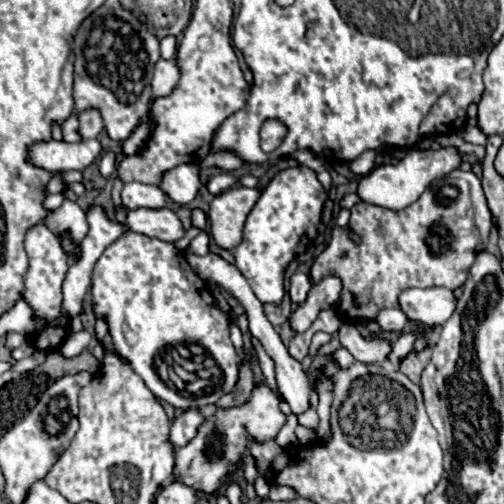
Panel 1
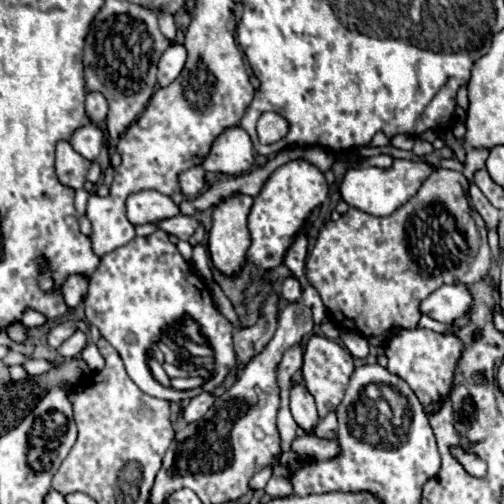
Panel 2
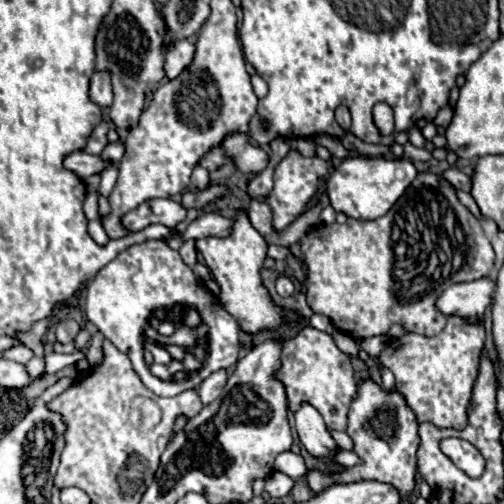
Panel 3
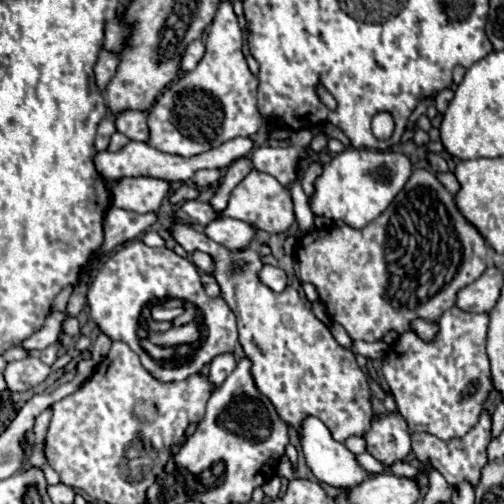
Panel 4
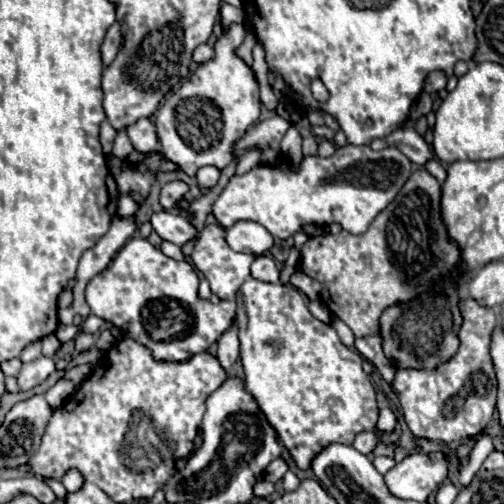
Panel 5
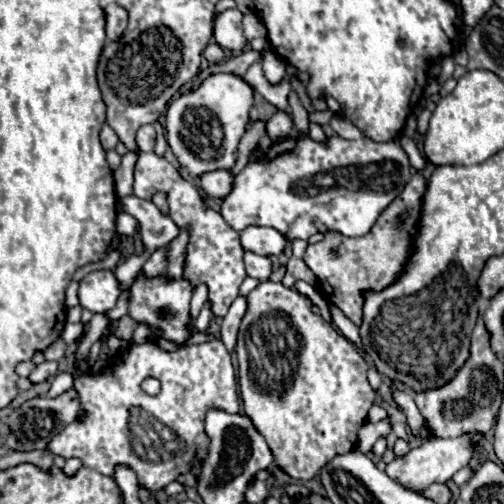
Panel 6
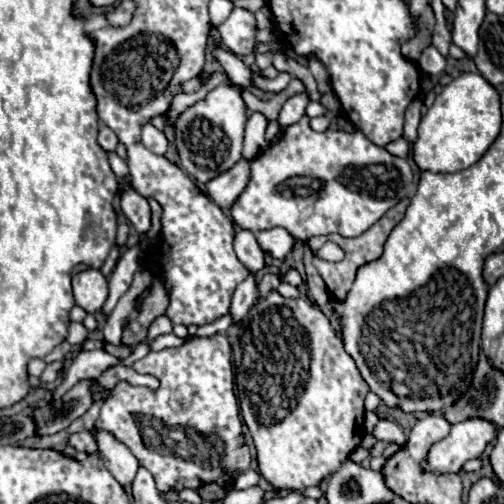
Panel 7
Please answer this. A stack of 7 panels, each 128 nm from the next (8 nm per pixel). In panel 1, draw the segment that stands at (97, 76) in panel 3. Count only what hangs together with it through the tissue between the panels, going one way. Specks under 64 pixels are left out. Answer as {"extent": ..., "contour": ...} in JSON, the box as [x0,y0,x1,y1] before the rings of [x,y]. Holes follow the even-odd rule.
{"extent":[78,110,104,140],"contour":[[[84,110],[84,112],[78,112],[78,118],[80,118],[80,136],[86,140],[86,138],[96,138],[104,124],[102,124],[102,118],[98,114],[98,110]]]}

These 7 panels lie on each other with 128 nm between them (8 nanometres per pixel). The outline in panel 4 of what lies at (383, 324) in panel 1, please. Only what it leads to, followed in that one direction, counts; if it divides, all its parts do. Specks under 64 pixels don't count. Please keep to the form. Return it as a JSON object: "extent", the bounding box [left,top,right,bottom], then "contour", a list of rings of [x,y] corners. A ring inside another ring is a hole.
{"extent":[382,306,492,440],"contour":[[[456,306],[444,312],[440,320],[438,334],[426,342],[416,332],[404,332],[396,344],[390,346],[382,372],[394,398],[400,402],[400,414],[406,418],[412,432],[428,432],[442,440],[464,436],[476,422],[484,408],[484,400],[492,390],[490,378],[490,362],[486,356],[486,330],[488,330],[488,314],[470,314]]]}

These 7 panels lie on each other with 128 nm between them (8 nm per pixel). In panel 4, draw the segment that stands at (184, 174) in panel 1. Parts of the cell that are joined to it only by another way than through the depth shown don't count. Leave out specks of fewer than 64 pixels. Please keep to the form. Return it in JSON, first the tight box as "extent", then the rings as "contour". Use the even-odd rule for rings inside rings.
{"extent":[192,170,220,188],"contour":[[[198,170],[194,176],[192,176],[192,182],[198,186],[198,188],[206,188],[206,186],[212,186],[220,180],[220,170]]]}

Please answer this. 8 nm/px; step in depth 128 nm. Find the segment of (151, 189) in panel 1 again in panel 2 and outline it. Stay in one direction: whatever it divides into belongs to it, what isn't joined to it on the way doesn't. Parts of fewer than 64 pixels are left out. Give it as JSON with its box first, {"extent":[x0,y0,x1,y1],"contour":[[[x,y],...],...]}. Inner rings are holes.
{"extent":[126,190,180,224],"contour":[[[140,190],[128,196],[126,212],[132,224],[148,224],[176,216],[180,210],[170,196],[164,196],[156,190]]]}

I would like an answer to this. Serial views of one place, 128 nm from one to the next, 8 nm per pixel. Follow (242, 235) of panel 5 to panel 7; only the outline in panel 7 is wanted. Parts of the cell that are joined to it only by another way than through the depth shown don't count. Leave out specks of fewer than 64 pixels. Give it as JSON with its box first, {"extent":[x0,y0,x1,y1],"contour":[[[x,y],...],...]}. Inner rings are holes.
{"extent":[256,228,296,260],"contour":[[[270,228],[270,230],[258,232],[256,242],[260,244],[262,252],[270,254],[272,258],[284,260],[290,254],[290,250],[292,250],[296,240],[284,228]]]}

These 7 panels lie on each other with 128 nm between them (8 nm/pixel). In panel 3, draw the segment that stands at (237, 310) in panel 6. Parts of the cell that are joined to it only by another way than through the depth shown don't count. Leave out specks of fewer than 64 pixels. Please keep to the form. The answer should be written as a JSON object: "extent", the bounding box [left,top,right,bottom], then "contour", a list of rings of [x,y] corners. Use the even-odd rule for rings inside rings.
{"extent":[198,370,226,406],"contour":[[[220,370],[220,372],[214,372],[212,376],[208,376],[202,384],[200,384],[200,388],[198,388],[198,396],[200,396],[200,400],[202,400],[202,404],[206,406],[206,404],[210,404],[212,400],[216,400],[218,396],[220,396],[220,392],[222,392],[222,388],[224,388],[224,384],[226,384],[226,370]]]}

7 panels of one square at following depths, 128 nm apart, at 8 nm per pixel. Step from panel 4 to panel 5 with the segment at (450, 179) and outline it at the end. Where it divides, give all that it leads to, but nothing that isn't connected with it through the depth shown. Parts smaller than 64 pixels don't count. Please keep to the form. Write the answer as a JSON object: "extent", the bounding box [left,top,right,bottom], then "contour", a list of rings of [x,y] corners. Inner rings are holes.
{"extent":[426,160,448,182],"contour":[[[430,160],[430,162],[426,164],[426,170],[428,170],[438,182],[444,182],[446,176],[448,176],[448,174],[446,174],[446,168],[444,168],[438,160]]]}

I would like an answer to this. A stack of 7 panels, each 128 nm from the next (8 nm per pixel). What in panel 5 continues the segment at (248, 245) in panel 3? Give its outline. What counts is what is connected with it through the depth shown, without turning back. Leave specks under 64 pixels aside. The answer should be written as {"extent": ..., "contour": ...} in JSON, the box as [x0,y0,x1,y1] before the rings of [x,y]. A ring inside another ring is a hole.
{"extent":[152,210,378,468],"contour":[[[166,210],[152,214],[152,228],[158,232],[158,236],[162,240],[168,240],[176,246],[184,246],[186,242],[194,240],[200,236],[198,228],[194,224],[190,224],[184,216],[178,214],[170,214]],[[246,280],[236,294],[239,358],[244,366],[248,392],[258,400],[268,422],[276,428],[280,442],[290,450],[298,468],[308,468],[312,458],[328,444],[352,444],[358,432],[376,430],[378,404],[368,374],[362,370],[362,356],[346,348],[330,324],[310,314],[308,297],[287,284]]]}

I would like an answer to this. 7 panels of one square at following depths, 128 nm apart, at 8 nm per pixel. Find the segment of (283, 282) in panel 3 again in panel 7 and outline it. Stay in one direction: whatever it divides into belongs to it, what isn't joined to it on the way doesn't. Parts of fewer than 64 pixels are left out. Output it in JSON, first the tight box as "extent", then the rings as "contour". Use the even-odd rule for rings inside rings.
{"extent":[234,230,266,272],"contour":[[[236,230],[236,238],[234,238],[234,250],[238,260],[250,270],[250,272],[258,272],[266,268],[264,262],[264,252],[258,248],[256,238],[252,232],[248,230]]]}

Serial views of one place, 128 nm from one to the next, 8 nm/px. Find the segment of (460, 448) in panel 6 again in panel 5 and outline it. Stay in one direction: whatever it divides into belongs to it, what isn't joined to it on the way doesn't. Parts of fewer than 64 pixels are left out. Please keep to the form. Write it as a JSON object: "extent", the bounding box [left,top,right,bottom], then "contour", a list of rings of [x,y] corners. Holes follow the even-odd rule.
{"extent":[384,452,448,502],"contour":[[[442,452],[410,454],[384,476],[384,482],[390,494],[400,500],[426,502],[426,498],[438,490],[446,474],[448,464]]]}

